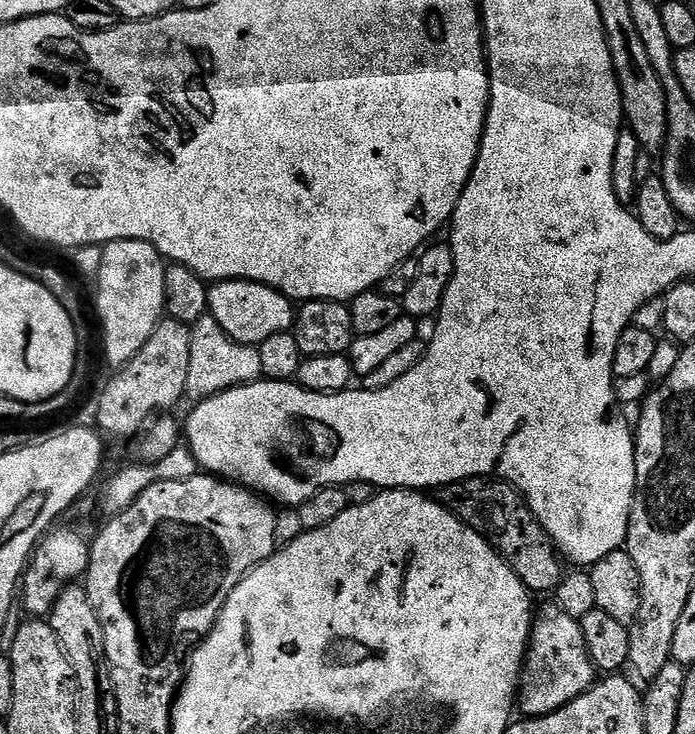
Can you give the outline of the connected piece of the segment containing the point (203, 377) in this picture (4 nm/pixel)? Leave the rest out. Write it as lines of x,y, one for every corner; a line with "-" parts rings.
210,314
191,325
190,374
186,374
186,396
192,402
209,400
220,392
237,388
243,384
253,384
262,376
262,358
259,347
234,342
218,326

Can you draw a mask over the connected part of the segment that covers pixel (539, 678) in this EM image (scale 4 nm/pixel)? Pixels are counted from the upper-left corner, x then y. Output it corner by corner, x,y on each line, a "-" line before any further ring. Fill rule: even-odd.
548,602
544,609
535,613
532,621
532,633
528,635
528,650
524,653
524,671
520,674
518,689
518,708
525,717
548,716
562,706
574,702
587,688
597,683
598,673
592,665
590,654
586,650
586,638
582,638
579,620
570,618
555,602

